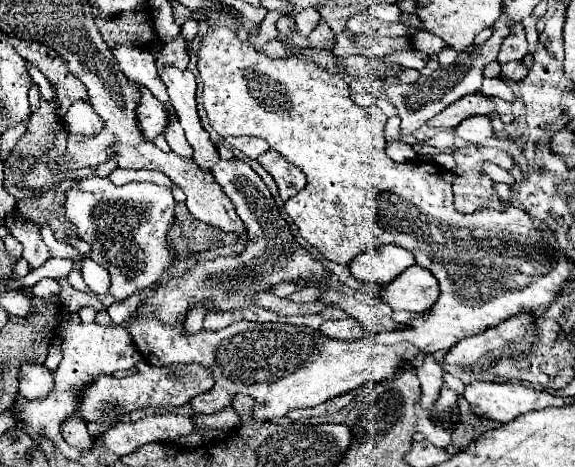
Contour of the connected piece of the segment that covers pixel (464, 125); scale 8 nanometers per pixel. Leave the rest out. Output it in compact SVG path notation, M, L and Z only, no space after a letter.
M471 116L471 118L463 120L455 128L455 132L459 138L463 138L469 144L481 144L493 136L491 118L489 116Z

